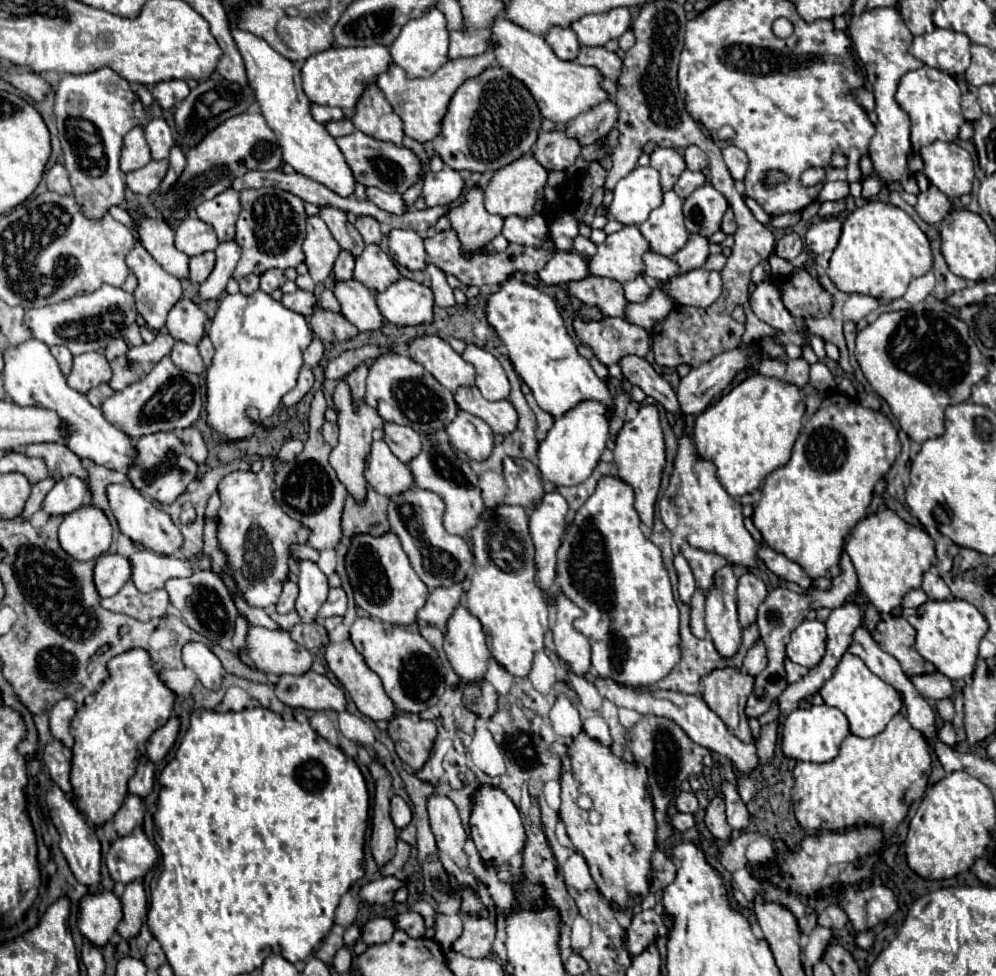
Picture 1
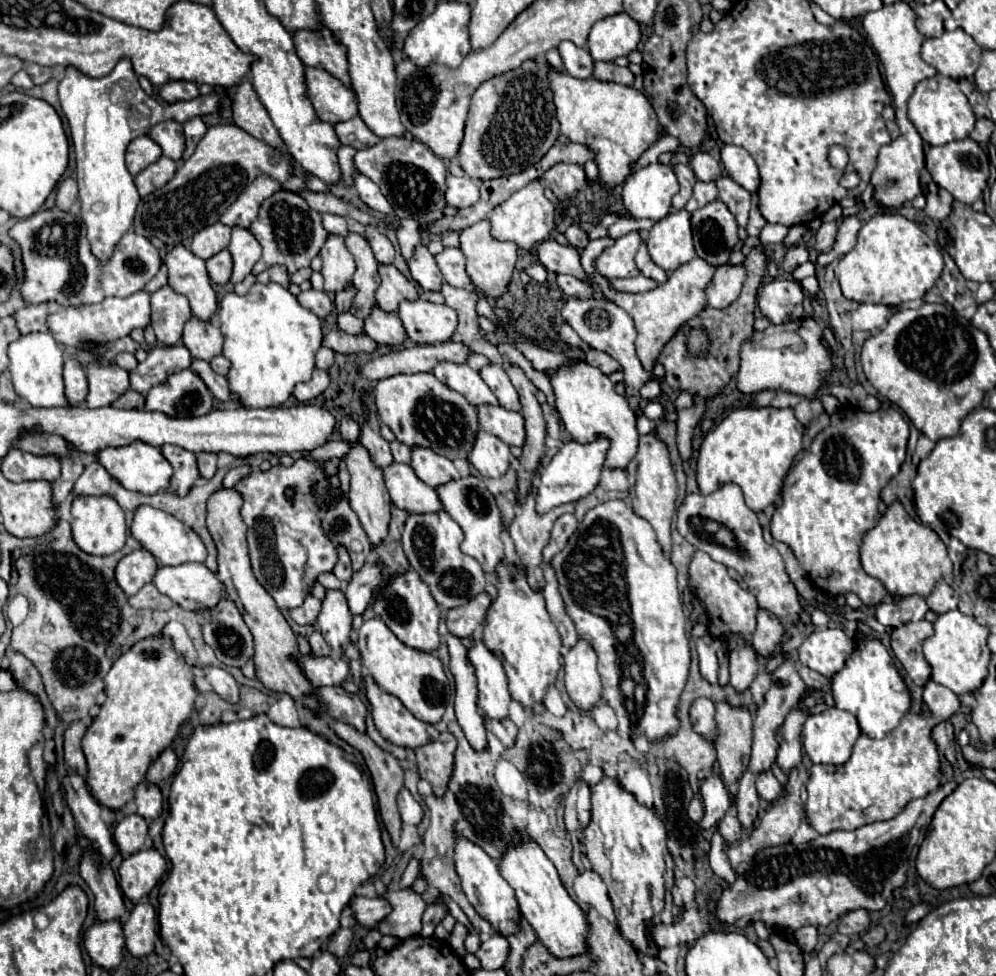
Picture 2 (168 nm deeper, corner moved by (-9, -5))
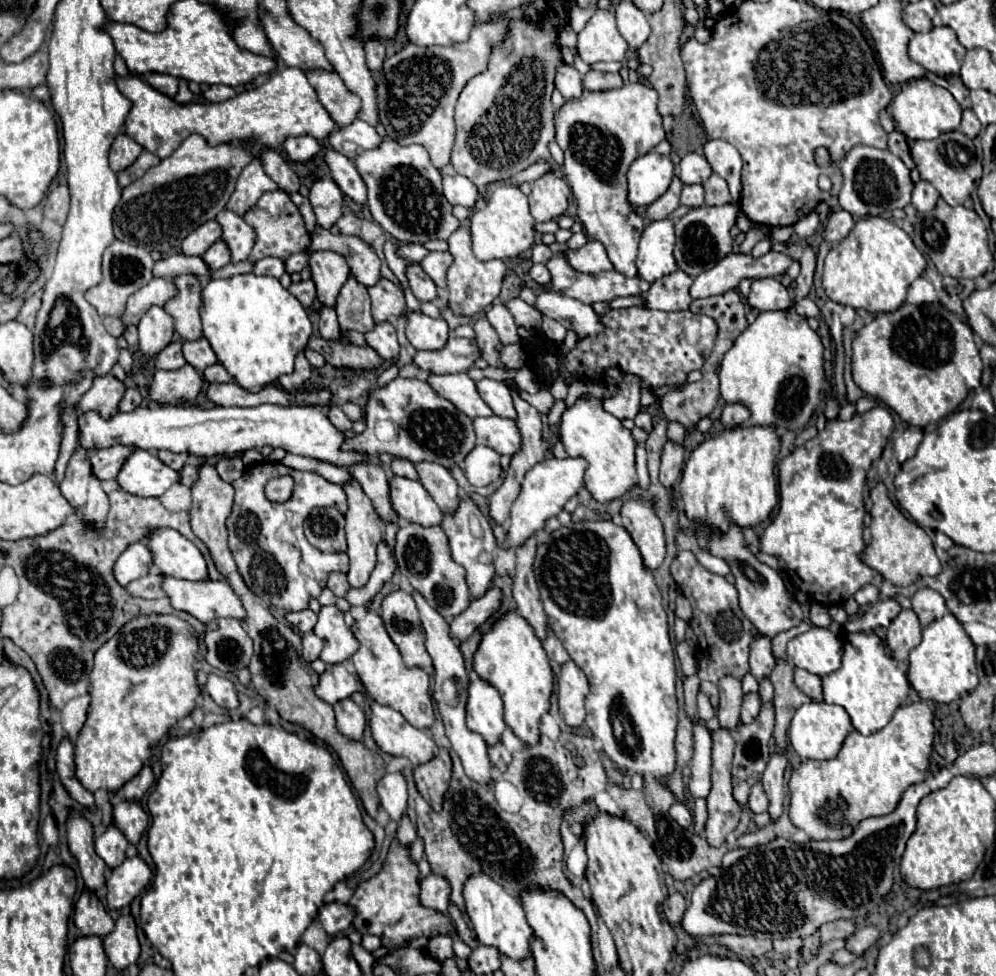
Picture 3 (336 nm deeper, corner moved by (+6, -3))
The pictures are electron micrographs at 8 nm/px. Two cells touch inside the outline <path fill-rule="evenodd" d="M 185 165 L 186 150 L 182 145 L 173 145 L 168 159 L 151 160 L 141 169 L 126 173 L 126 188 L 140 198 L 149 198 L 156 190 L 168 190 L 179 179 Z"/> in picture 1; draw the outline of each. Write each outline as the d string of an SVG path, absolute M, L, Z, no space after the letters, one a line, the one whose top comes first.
M176 144L171 147L169 155L168 171L163 178L160 190L168 190L179 179L186 165L186 150L182 145Z
M151 160L147 165L124 175L126 188L138 197L146 199L154 191L160 190L163 178L168 171L169 160Z

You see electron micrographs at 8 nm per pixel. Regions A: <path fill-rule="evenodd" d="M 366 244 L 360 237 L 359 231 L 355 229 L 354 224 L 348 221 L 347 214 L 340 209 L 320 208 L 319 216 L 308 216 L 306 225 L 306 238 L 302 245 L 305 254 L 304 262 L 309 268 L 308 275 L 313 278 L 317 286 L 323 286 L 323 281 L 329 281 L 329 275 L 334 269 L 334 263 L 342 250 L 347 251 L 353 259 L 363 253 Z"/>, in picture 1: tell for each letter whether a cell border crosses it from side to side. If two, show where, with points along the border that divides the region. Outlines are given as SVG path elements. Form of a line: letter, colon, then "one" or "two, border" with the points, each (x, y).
A: two, border (320, 215), (330, 235), (342, 249)

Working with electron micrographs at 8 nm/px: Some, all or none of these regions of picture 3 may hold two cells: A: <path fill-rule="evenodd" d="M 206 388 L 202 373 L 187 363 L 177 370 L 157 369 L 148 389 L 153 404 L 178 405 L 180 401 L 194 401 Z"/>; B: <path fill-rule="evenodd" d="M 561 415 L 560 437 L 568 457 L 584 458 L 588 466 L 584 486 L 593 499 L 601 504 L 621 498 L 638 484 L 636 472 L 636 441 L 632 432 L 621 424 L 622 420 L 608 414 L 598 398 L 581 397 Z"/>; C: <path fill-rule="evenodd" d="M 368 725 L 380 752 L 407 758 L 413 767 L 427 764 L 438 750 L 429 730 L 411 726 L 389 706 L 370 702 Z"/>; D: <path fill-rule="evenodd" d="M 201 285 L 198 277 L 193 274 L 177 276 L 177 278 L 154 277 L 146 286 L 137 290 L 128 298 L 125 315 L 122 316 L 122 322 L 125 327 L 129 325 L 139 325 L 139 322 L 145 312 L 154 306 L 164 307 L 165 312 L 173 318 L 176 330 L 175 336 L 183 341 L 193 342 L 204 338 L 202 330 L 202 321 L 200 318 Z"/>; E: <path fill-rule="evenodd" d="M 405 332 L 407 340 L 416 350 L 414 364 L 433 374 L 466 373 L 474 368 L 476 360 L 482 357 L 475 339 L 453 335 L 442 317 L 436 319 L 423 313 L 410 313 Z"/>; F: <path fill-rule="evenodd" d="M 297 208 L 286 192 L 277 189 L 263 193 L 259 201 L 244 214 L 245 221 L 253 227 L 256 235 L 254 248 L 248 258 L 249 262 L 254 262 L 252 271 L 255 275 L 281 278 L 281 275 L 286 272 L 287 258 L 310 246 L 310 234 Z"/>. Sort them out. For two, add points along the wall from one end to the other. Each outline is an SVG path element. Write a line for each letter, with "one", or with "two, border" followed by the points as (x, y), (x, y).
A: one
B: one
C: one
D: two, border (174, 278), (173, 283), (176, 286), (177, 292), (163, 306)
E: two, border (451, 332), (443, 347), (434, 350), (416, 351)
F: two, border (285, 261), (280, 257), (265, 256), (254, 263)

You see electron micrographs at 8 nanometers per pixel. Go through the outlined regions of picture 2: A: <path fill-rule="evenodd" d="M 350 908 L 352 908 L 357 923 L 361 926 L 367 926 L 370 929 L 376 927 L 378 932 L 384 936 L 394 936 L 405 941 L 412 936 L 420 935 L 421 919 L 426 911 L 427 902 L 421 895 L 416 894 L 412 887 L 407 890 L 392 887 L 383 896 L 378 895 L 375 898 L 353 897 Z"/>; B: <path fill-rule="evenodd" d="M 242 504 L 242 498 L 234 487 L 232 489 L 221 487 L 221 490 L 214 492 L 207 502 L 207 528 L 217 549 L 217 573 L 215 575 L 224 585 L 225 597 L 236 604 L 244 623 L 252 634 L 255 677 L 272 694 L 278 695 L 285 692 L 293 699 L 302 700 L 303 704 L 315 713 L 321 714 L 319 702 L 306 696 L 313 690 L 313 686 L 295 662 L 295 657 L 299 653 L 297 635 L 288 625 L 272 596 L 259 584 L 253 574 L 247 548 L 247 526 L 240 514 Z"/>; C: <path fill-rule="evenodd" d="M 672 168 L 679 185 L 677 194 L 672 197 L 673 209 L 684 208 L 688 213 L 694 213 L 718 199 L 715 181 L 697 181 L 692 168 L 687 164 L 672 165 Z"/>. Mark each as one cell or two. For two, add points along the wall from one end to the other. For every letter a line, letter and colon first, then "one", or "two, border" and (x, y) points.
A: two, border (382, 897), (389, 903), (391, 910), (376, 927)
B: one
C: two, border (697, 181), (692, 186), (691, 194), (684, 207)

